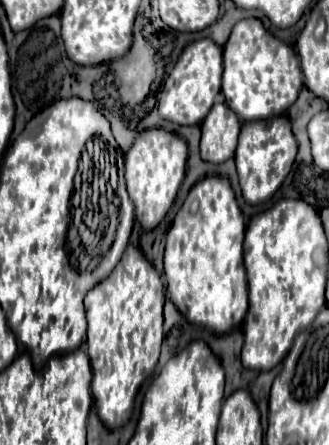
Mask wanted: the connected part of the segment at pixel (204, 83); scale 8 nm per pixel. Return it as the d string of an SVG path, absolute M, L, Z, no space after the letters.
M200 39L190 43L172 73L168 75L162 91L158 93L158 111L162 119L176 125L202 125L204 117L212 109L222 83L222 47L212 39Z

